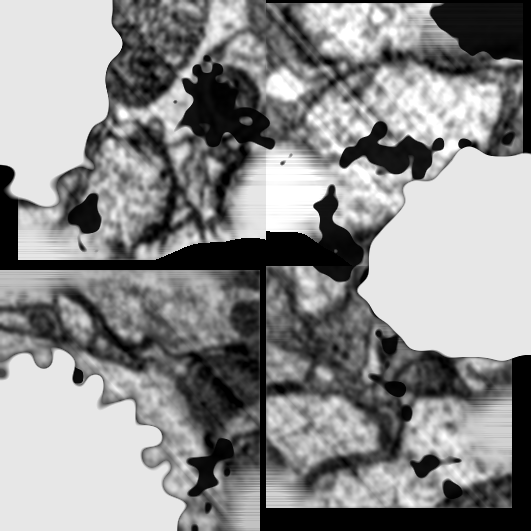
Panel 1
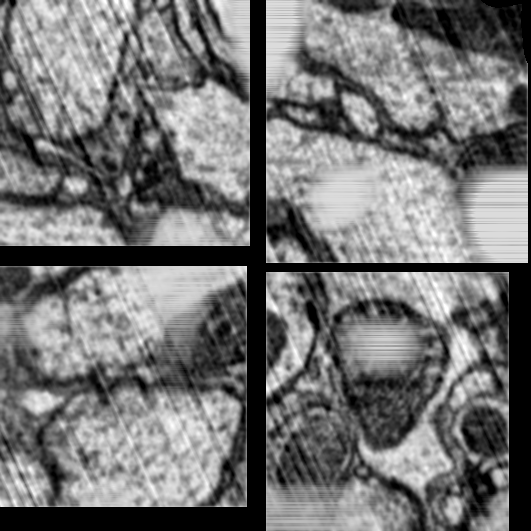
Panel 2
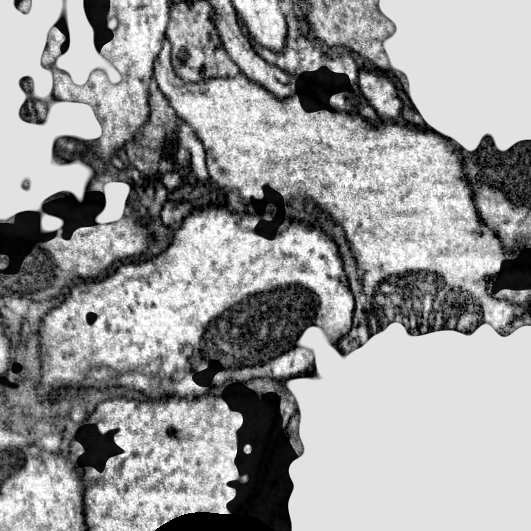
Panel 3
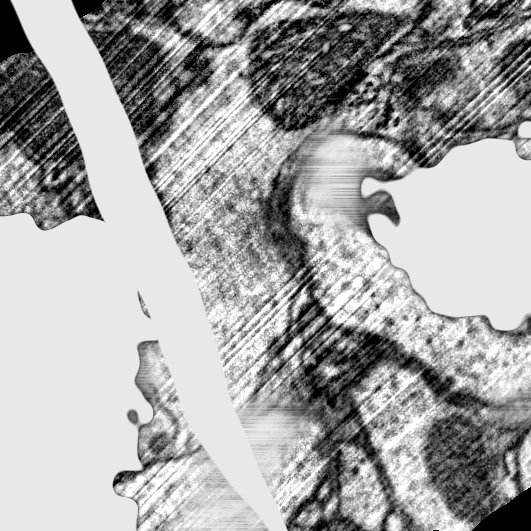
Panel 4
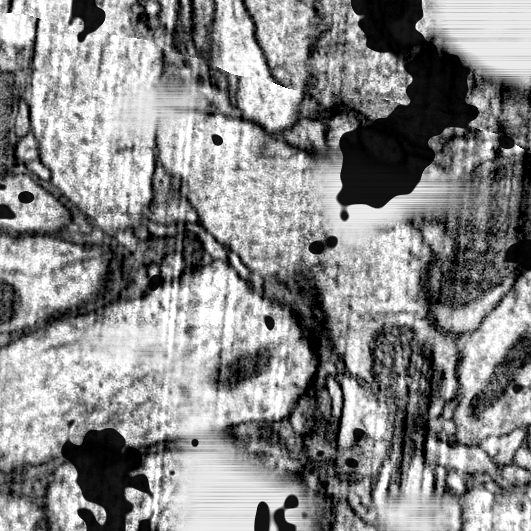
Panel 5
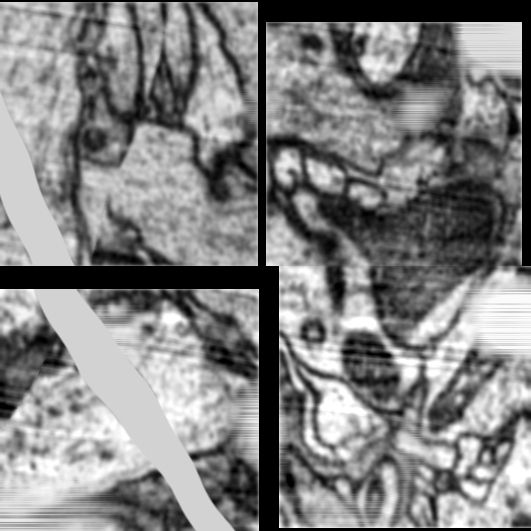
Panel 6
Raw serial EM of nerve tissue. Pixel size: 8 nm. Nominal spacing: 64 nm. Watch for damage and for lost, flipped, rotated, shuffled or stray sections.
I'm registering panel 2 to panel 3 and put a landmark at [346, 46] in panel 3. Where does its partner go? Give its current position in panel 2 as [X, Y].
[327, 72]

